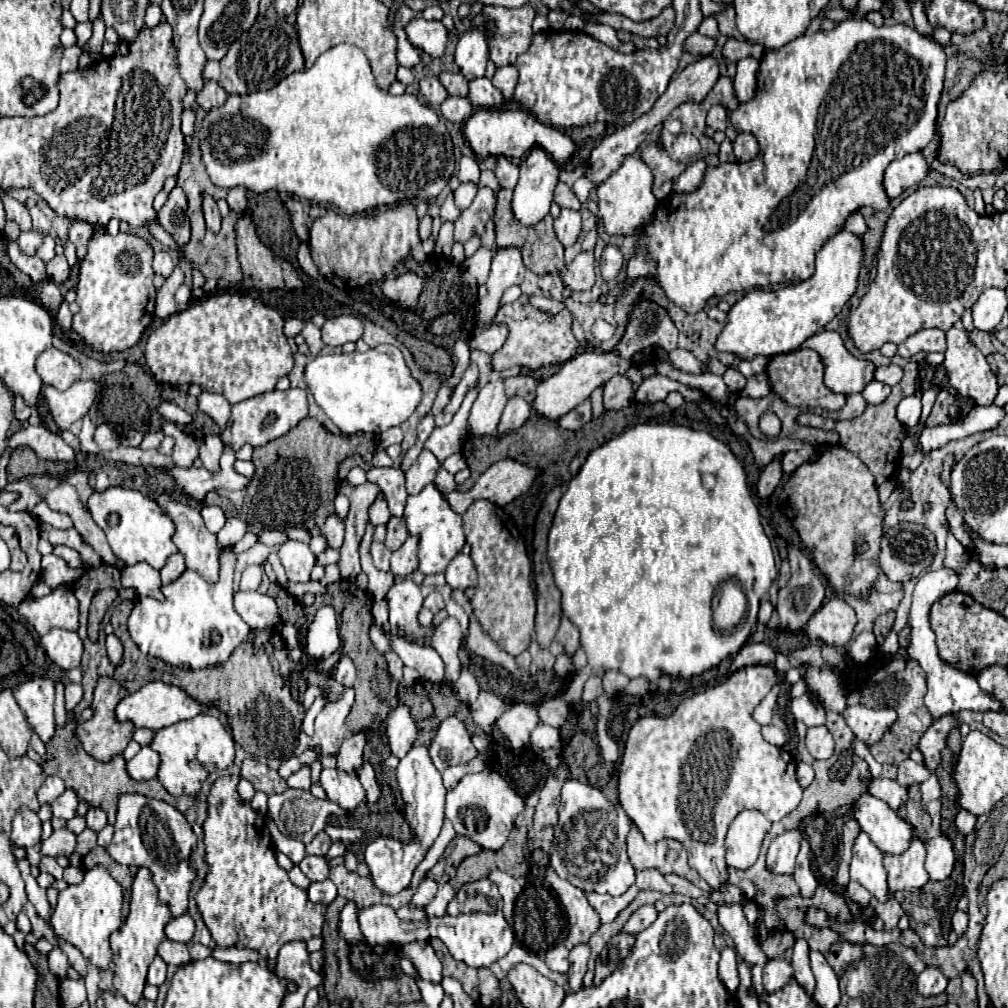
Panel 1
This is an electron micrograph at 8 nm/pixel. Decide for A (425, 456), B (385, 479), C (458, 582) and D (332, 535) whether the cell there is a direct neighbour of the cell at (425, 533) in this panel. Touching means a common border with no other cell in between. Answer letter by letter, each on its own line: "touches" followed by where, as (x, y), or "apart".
A: touches (422, 489)
B: touches (404, 506)
C: touches (451, 560)
D: apart

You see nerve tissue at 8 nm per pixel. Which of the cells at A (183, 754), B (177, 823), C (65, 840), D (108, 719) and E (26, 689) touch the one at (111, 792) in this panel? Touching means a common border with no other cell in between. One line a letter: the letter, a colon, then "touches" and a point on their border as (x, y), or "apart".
A: touches (171, 793)
B: touches (141, 795)
C: apart
D: touches (86, 751)
E: touches (52, 737)

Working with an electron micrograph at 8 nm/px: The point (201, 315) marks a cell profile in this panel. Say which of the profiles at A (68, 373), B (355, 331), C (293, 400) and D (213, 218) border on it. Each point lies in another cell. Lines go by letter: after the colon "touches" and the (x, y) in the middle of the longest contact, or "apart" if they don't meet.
A: apart
B: apart
C: touches (253, 396)
D: apart

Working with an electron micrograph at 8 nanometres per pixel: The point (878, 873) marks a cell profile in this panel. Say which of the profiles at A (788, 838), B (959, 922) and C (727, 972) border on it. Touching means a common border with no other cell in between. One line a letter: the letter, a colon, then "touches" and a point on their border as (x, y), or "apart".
A: apart
B: apart
C: apart

